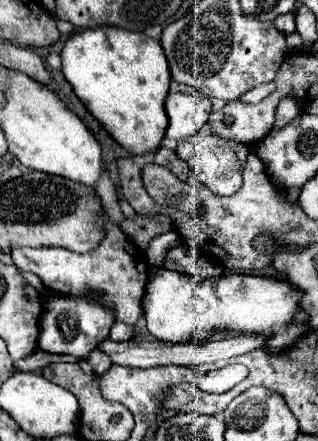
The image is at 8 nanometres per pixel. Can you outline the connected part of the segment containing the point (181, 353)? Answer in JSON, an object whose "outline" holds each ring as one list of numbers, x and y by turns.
{"outline":[[230,335,224,341,212,343,206,341,202,345,192,345,192,343,162,343,162,341,110,341,104,339,98,351,110,355,112,363,116,365,130,365,130,367,156,367,156,365,200,365,200,363,214,363,214,361,226,361,238,355,244,355,252,349,258,349,264,345,262,335]]}

